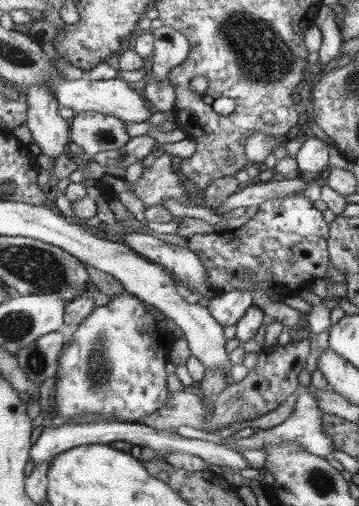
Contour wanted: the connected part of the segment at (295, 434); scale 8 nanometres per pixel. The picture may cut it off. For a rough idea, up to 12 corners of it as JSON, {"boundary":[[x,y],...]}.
{"boundary":[[300,389],[283,423],[231,443],[249,449],[299,442],[325,457],[335,449],[318,399]]}

